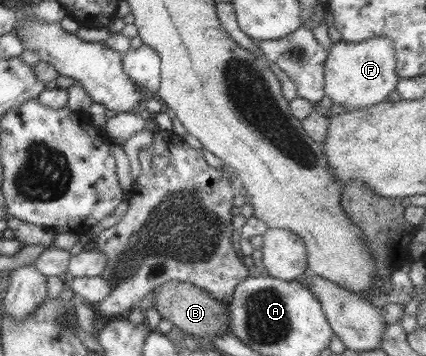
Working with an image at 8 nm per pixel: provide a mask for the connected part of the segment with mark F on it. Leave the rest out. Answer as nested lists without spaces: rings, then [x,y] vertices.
[[[372,36],[362,41],[349,42],[339,39],[330,45],[330,50],[324,62],[323,69],[325,96],[335,106],[341,106],[346,111],[370,107],[386,101],[388,94],[394,91],[397,79],[395,68],[395,49],[391,39],[384,36]]]

